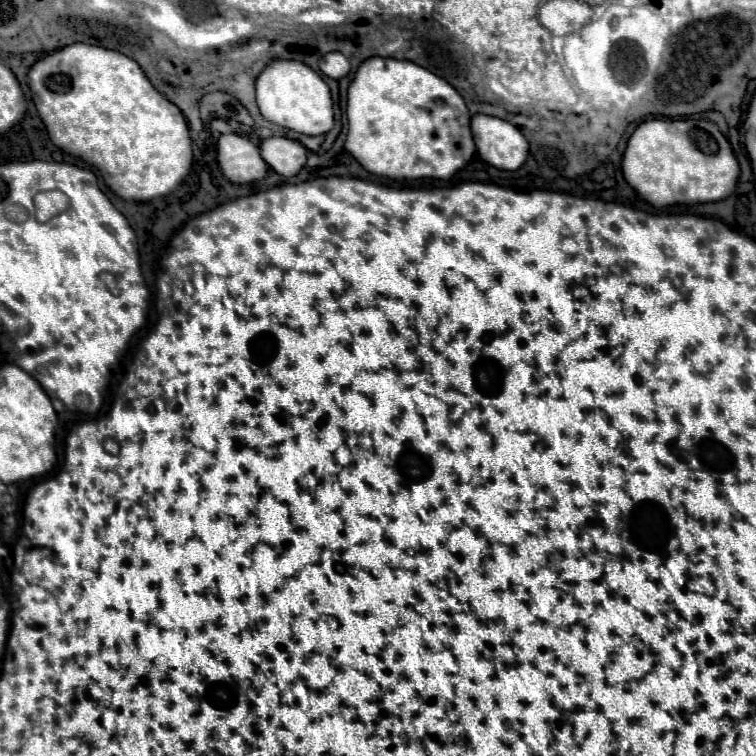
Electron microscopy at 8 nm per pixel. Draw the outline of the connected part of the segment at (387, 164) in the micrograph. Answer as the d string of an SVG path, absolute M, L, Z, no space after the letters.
M384 57L366 59L348 87L348 135L344 149L370 173L390 179L450 179L474 155L470 113L460 93L424 67Z

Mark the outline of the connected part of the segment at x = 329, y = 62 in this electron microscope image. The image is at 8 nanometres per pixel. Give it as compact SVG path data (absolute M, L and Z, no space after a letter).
M332 51L332 53L326 53L320 61L320 71L332 79L342 79L344 75L348 75L350 71L350 63L348 59L338 53L338 51Z

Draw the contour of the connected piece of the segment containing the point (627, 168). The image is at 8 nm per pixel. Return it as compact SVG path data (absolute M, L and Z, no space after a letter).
M648 119L636 127L622 157L624 179L650 205L710 203L726 199L738 183L740 167L718 125L704 119Z

